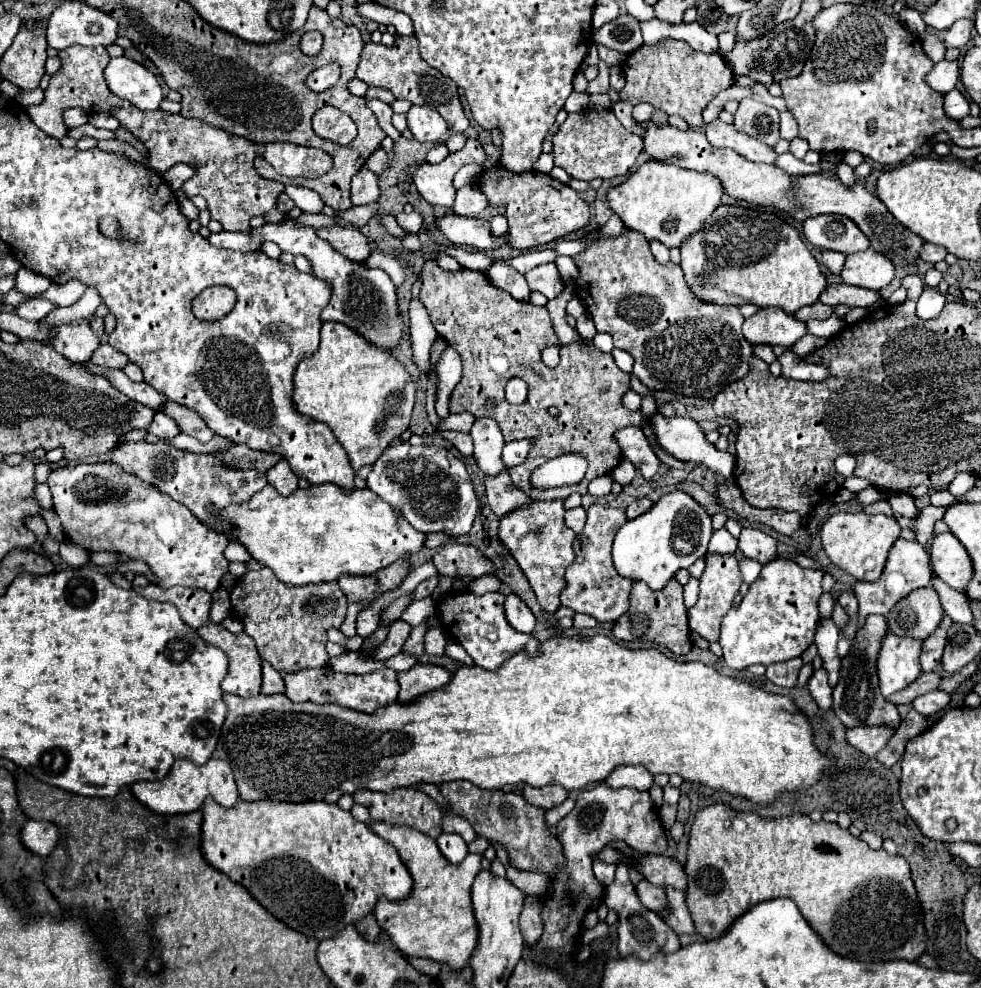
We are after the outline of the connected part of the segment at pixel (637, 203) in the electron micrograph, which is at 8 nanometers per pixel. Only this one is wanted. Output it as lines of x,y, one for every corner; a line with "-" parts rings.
648,160
626,182
610,188
606,198
608,198
610,210
620,216
620,220
624,222
626,228
644,234
644,238
648,242
658,240
666,248
680,248
682,242
690,234
698,232
702,228
704,220
720,206
720,198
722,196
724,196
722,186
710,174
698,174
698,172
690,172
690,170
684,170
684,168
674,168
670,164
658,164
656,160

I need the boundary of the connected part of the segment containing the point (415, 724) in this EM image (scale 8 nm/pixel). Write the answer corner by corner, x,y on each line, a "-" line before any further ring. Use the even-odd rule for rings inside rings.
554,636
548,638
538,646
536,656
528,656
526,652
514,654
510,660
506,660
498,670
482,670
478,666
460,666
452,674
446,688
432,690
428,694
422,694
414,698
412,702
400,704
392,702
384,708
378,708
374,714
358,712
352,708
344,708
338,704
314,704
314,702
300,702
294,704
286,694
272,694
272,696
252,696
242,698
236,694
224,694
224,702
228,706
226,720
222,724
222,732
214,750
214,758
226,760
232,770
238,784
238,794
246,802
256,800
284,800
284,802
310,802
310,800
324,800
330,804
336,804
342,794
354,794
356,790
376,790
376,792
392,792
394,788
408,788
418,784
444,784
444,782
456,782
456,780
468,780
478,788
484,790
502,790
504,786
514,786
518,782
530,784
536,788
548,786
548,784
560,784
568,792
584,788
592,782
602,782
608,778
608,774
618,764
642,764
650,768
650,772
656,774
680,774
688,782
698,782
704,786
710,786
714,790
726,790
734,796
744,796
756,804
768,806
776,800
776,796
788,792
796,792
802,788
808,788
818,776
822,774
822,768
830,764
826,756
822,756
812,742
810,724
806,722
806,716
786,700
786,696
774,696
768,694
756,686
750,686
742,680
734,680
730,676
722,676
712,666
706,666
702,662
676,662
668,656
664,656
656,648
648,650
630,650
616,642
612,642
608,636

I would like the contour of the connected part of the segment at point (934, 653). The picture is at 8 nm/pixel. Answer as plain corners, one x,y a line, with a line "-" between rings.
944,616
942,624
934,630
934,634
930,634
924,642
922,642
922,656
920,656
920,666
922,666
922,672
932,672
940,658
942,658
942,648
946,644
946,630
950,628
952,620
948,616

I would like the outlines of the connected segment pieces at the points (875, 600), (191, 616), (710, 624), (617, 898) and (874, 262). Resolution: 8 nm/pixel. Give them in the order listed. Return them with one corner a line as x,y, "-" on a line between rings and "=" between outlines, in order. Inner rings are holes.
898,538
894,542
894,546
890,548
886,566
882,576
876,582
858,582
854,586
854,594
858,598
860,604
860,612
858,612
858,630
862,628
862,624
866,622
866,618
870,614
884,614
890,612
890,608
902,600
906,594
910,594
916,588
924,588
928,586
928,582
932,580
932,570
930,570
930,556
926,552
926,548
916,542
916,540
904,540
=
148,584
144,588
134,586
136,592
150,600
158,602
172,602
180,618
194,630
198,630
202,624
208,624
208,612
210,612
210,594
200,588
184,588
184,586
174,586
174,588
160,588
156,584
=
708,554
706,558
706,570
700,578
700,598
696,606
688,610
688,622
694,632
698,632
702,638
708,642
718,642
720,636
720,622
724,614
732,608
732,600
738,594
738,588
742,584
742,576
738,570
738,560
734,556
718,556
718,554
=
618,864
614,880
606,886
604,904
618,914
618,952
622,956
638,954
642,960
650,960
660,950
662,952
676,952
678,950
680,942
678,942
676,932
658,914
650,912
648,908
644,908
640,904
638,894
636,894
636,886
632,884
628,868
624,864
=
868,248
864,252
846,256
846,264
840,276
850,286
860,286
878,292
892,282
894,264
874,248

